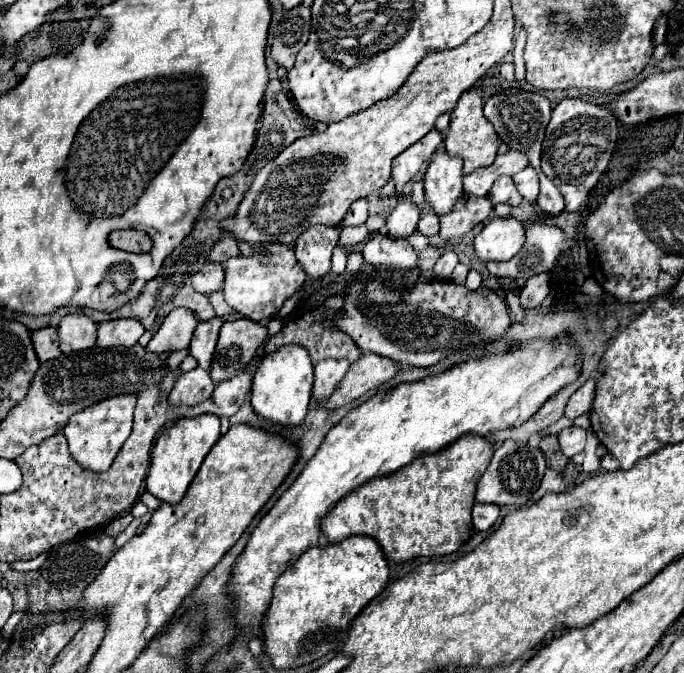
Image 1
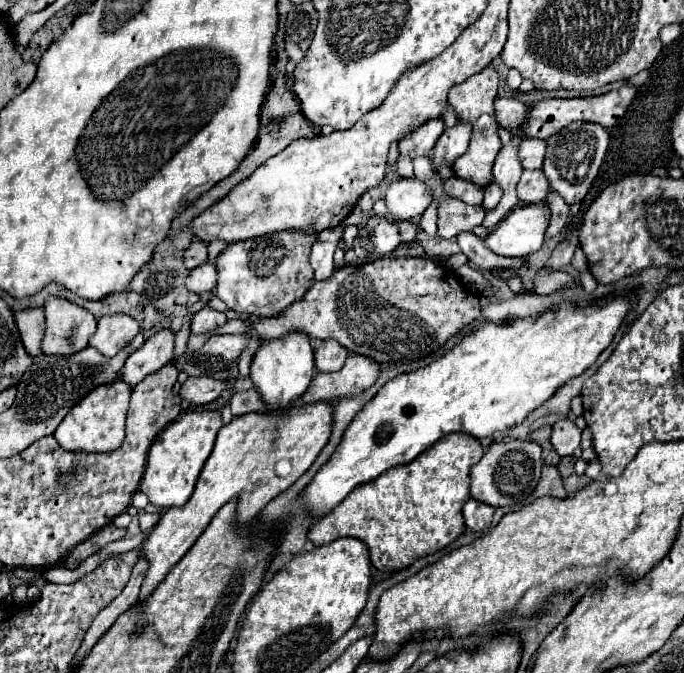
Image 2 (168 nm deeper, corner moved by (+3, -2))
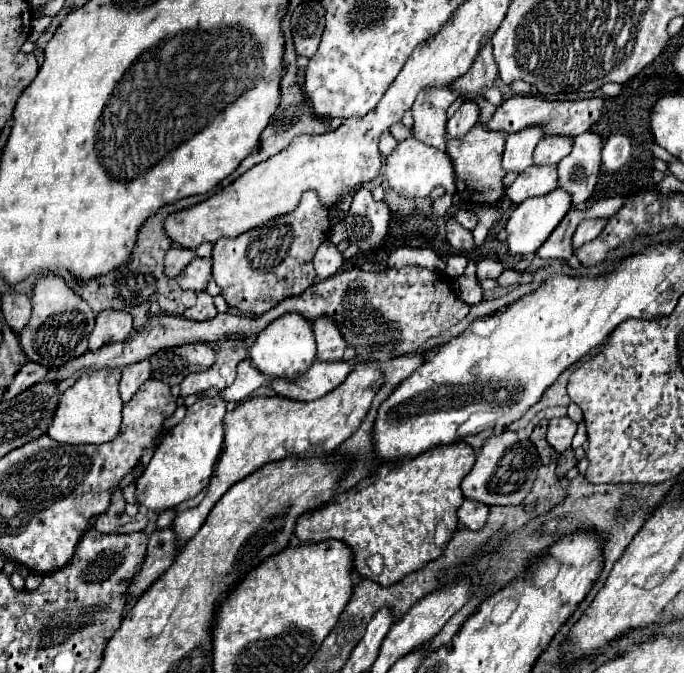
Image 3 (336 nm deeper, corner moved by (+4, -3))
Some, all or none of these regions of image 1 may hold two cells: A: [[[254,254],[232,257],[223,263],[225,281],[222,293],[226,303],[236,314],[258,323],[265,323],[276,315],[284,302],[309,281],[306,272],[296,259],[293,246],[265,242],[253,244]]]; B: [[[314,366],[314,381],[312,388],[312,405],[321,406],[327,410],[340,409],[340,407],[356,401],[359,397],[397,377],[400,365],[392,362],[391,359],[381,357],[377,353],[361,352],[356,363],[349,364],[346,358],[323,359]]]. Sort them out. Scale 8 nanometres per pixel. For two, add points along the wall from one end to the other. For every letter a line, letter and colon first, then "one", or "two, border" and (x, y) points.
A: one
B: two, border (350, 364), (333, 392), (321, 404)

